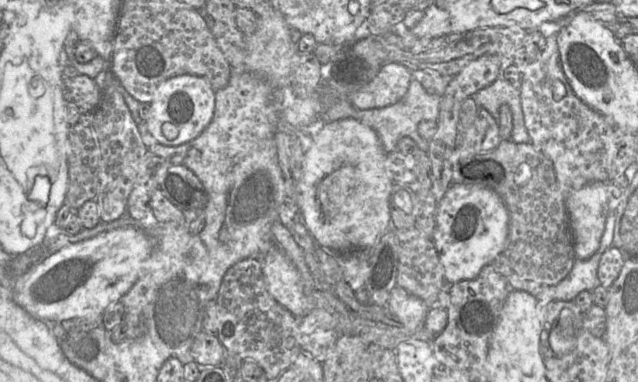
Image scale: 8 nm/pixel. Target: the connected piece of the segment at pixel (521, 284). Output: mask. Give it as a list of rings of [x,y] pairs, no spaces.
[[[609,213],[598,250],[588,259],[576,258],[569,274],[556,285],[539,284],[521,278],[515,272],[508,278],[509,287],[533,295],[541,307],[551,301],[573,301],[582,291],[592,292],[599,285],[597,270],[602,254],[612,246],[615,213]]]

